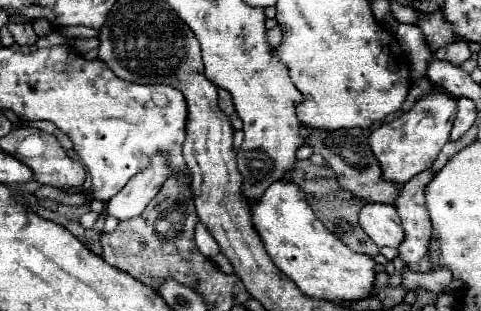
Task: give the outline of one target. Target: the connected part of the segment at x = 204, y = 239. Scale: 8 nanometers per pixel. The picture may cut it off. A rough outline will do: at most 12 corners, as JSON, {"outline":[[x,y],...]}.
{"outline":[[197,224],[195,242],[199,250],[213,258],[219,252],[213,236]]}

